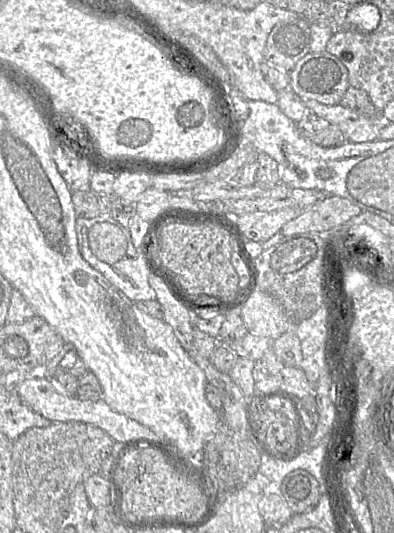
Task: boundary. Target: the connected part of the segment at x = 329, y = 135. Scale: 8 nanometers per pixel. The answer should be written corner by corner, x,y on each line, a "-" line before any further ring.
314,113
304,116
296,128
301,136
322,147
340,147
348,142
339,127

